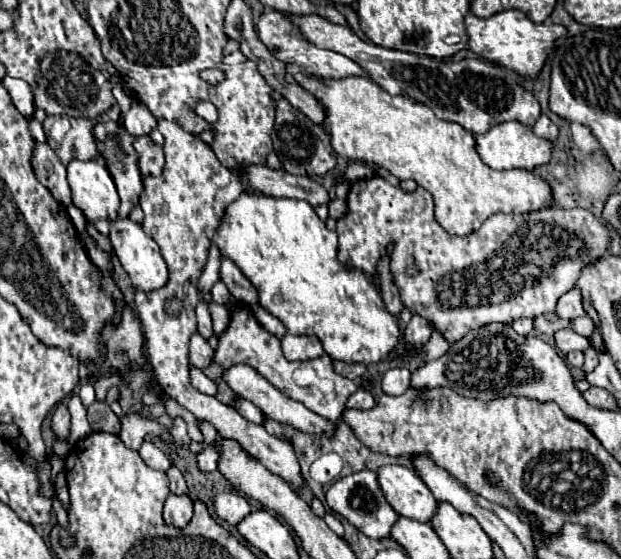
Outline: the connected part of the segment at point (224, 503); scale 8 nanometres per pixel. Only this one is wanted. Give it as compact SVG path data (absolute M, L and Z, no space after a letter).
M237 492L215 494L213 496L213 508L215 508L215 514L229 524L237 524L241 518L245 518L251 512L251 506L245 500L245 496L237 494Z

